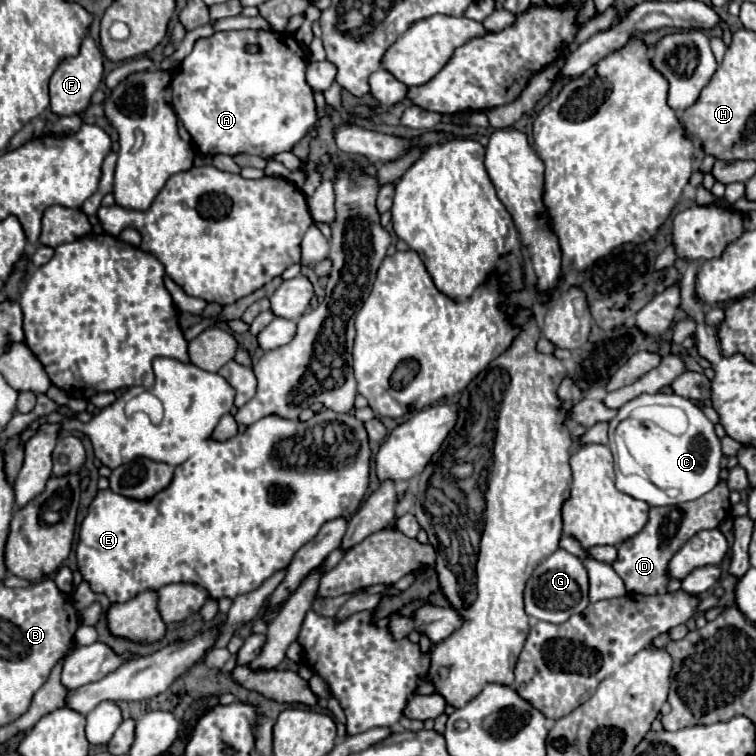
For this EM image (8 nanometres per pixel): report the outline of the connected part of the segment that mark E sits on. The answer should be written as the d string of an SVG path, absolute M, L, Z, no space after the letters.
M321 410L307 422L269 416L269 418L261 418L261 422L255 422L253 426L247 426L241 434L237 434L235 438L231 438L227 442L213 442L209 438L209 440L203 440L201 446L203 448L197 454L193 454L193 458L189 458L187 462L183 462L175 468L173 482L161 494L157 494L153 500L133 502L129 498L121 498L119 494L113 494L111 490L99 490L97 492L95 500L89 506L89 514L81 522L79 542L77 542L77 550L75 550L77 552L77 564L79 564L79 570L83 574L83 580L87 580L91 584L93 592L105 594L111 602L127 602L127 600L131 600L133 596L137 596L145 590L159 590L161 586L167 586L167 584L173 584L173 582L197 584L201 588L205 588L211 594L211 598L215 598L215 600L219 600L221 596L237 598L241 594L253 592L269 576L283 570L291 562L293 554L305 542L309 542L317 536L317 532L321 530L321 526L325 522L329 522L333 518L339 518L339 516L341 518L351 518L357 512L357 508L361 506L361 500L365 498L365 492L369 488L369 460L371 460L369 438L367 438L363 422L357 420L351 414Z

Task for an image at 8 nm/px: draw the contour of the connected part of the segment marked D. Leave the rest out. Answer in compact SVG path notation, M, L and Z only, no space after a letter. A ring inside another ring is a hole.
M721 480L709 494L699 500L685 502L681 506L665 506L665 508L651 508L649 522L641 534L625 540L617 546L617 560L611 564L613 570L623 580L627 592L633 594L665 594L669 576L669 560L675 552L697 532L711 530L721 524L729 516L729 486ZM727 506L727 508L725 508Z

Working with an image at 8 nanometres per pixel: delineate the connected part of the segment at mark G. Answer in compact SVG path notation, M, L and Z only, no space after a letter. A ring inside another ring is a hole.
M559 548L549 558L545 558L529 578L525 588L525 610L535 620L561 624L573 614L581 614L581 610L585 610L585 606L589 604L587 588L589 588L589 580L581 558Z

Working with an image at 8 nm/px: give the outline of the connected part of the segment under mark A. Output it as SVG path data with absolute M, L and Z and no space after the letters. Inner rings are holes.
M229 30L215 32L209 38L199 38L193 52L179 64L177 74L173 76L173 108L183 122L185 130L191 134L193 144L205 156L215 154L255 154L265 160L271 160L279 152L293 150L293 146L315 126L315 102L313 90L305 86L305 68L307 54L303 46L289 32L265 32L265 48L259 52L247 52L245 46L259 44L259 30Z

